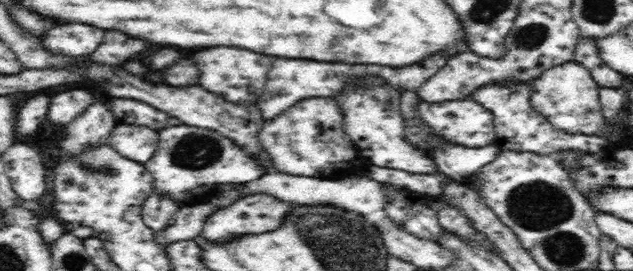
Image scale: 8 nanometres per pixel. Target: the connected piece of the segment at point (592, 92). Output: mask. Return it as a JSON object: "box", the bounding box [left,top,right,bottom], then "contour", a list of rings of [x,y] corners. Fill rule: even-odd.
{"box":[532,62,608,135],"contour":[[[568,62],[543,71],[540,77],[534,79],[532,87],[532,107],[561,132],[592,135],[608,122],[601,112],[599,85],[581,63]]]}

